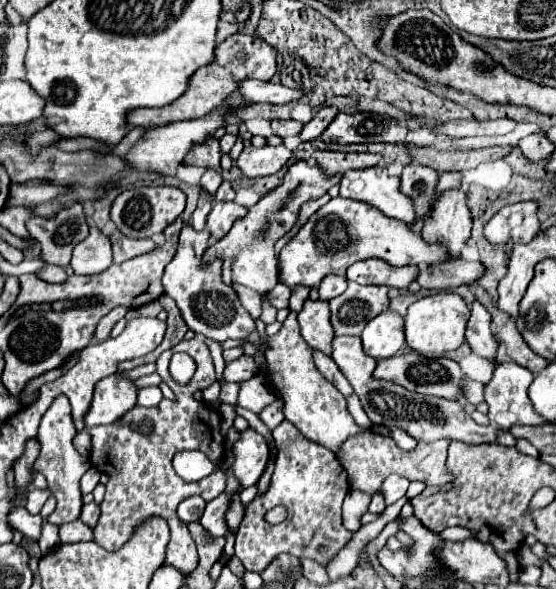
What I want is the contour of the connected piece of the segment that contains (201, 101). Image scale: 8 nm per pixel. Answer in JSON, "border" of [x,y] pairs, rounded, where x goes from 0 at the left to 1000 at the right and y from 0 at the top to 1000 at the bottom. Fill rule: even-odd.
{"border":[[[424,54],[392,75],[385,109],[363,112],[356,122],[349,122],[349,129],[342,132],[342,156],[335,156],[327,170],[317,170],[313,177],[299,183],[248,183],[248,190],[234,190],[234,214],[270,217],[270,214],[306,211],[320,204],[363,200],[378,194],[392,177],[399,177],[399,170],[406,170],[417,156],[424,156],[435,136],[464,132],[464,136],[482,139],[496,126],[496,92],[500,88],[475,68]]]}

